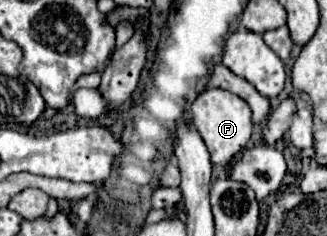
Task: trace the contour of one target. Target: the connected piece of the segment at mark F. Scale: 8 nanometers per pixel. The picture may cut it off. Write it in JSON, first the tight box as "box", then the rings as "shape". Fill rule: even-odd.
{"box":[190,87,252,167],"shape":[[[208,87],[204,93],[198,95],[190,111],[192,111],[192,123],[198,129],[200,137],[204,139],[214,165],[228,167],[230,161],[250,143],[250,137],[252,137],[250,107],[246,107],[246,103],[238,99],[238,95],[224,89]]]}

